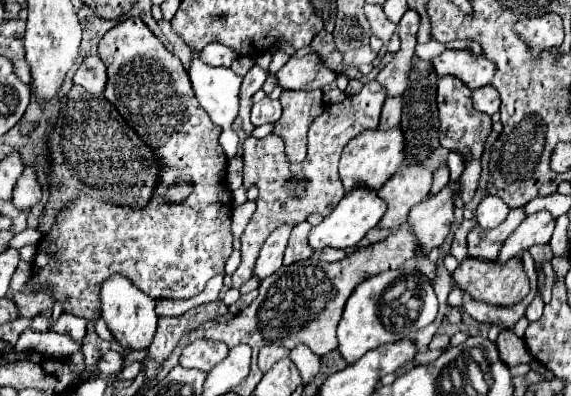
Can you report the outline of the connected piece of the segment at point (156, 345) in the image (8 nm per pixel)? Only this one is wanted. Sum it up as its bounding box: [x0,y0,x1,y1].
[145,299,227,380]

